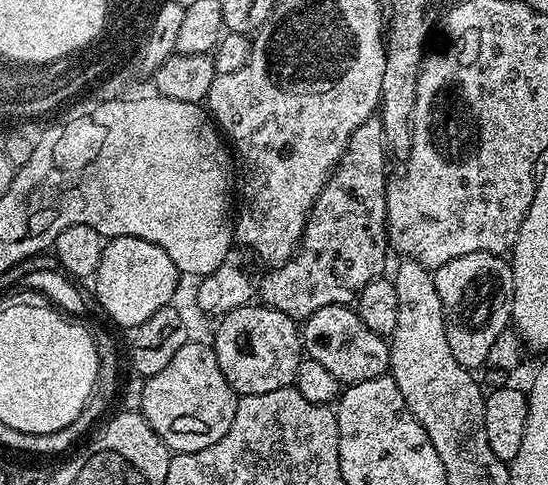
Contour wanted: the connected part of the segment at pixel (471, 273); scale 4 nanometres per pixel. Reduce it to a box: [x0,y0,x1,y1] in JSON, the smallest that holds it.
[433,253,515,371]

